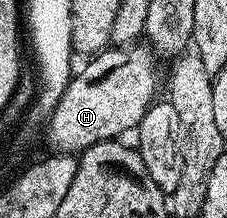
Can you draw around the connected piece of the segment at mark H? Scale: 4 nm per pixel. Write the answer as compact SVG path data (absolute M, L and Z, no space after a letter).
M138 43L133 47L110 47L105 51L93 54L82 70L80 68L71 76L67 89L56 104L48 124L50 141L57 152L62 155L78 155L82 150L92 147L101 141L112 141L121 138L121 133L137 130L151 105L155 104L154 92L158 89L158 69L156 58L145 44Z

